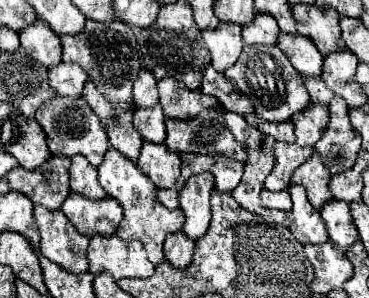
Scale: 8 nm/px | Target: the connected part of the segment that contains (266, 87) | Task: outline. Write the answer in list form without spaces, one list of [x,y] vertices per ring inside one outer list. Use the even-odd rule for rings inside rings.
[[[243,47],[237,63],[225,71],[225,77],[235,83],[237,91],[255,103],[255,113],[265,121],[289,121],[295,113],[303,113],[309,105],[309,93],[303,77],[291,67],[279,47]]]

